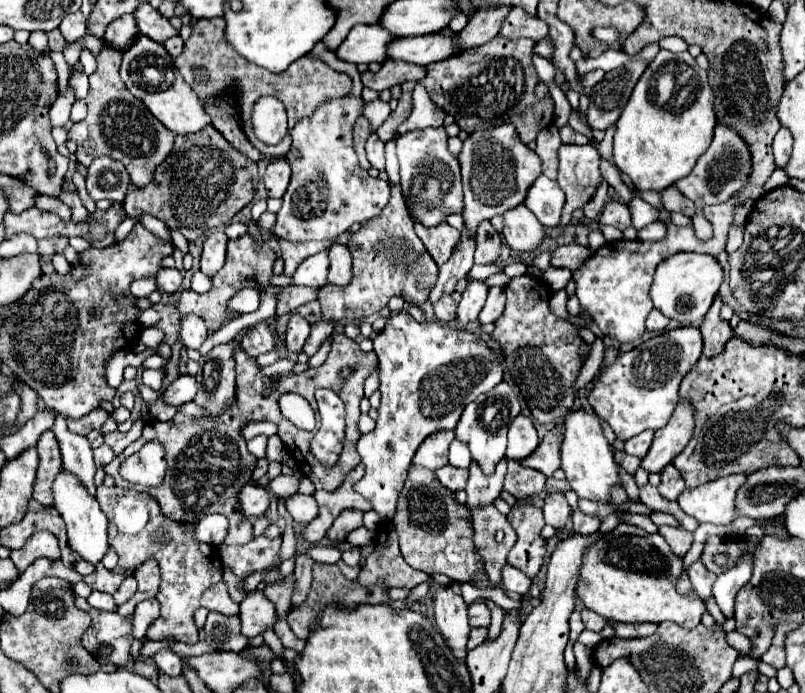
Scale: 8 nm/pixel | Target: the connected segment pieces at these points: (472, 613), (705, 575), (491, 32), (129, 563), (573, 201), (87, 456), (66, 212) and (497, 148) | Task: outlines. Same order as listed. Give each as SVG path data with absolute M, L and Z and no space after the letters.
M474 601L468 609L470 625L472 627L488 627L490 625L490 609L486 607L484 601Z
M696 561L696 563L692 563L692 565L688 567L688 577L690 577L690 581L692 581L694 591L706 601L708 595L712 595L712 583L716 581L716 575L710 573L710 571L702 565L702 561Z
M492 5L486 9L480 9L478 13L474 13L474 17L468 21L466 29L460 31L460 43L464 45L464 49L474 49L490 39L494 39L506 19L506 15L510 13L510 5Z
M98 487L98 503L108 517L108 537L110 547L118 553L118 565L124 571L134 573L144 561L156 559L160 567L160 617L148 627L148 639L164 639L174 637L186 645L194 645L198 641L198 627L194 623L194 611L198 609L198 597L222 579L222 563L218 557L218 549L204 545L194 539L194 525L178 523L162 515L158 503L148 493L140 493L134 489L120 487Z
M562 145L560 147L560 171L558 185L566 193L566 205L562 211L562 227L570 223L570 213L582 209L602 183L600 153L588 145Z
M58 415L58 421L54 423L52 431L54 431L54 435L56 435L58 443L60 443L64 469L70 475L74 475L86 487L86 491L92 497L96 497L96 485L94 485L96 465L94 465L90 441L86 437L70 433L68 427L66 427L66 419L60 417L60 415Z
M38 195L38 201L36 201L36 207L40 207L40 209L46 209L46 211L52 211L52 213L56 213L56 215L60 215L62 219L70 219L70 215L72 215L72 211L70 211L70 207L68 205L64 205L60 199L56 199L56 197L48 197L48 195Z
M500 125L492 131L478 131L468 135L464 141L462 153L460 153L460 165L462 165L462 183L464 183L464 221L472 233L476 233L476 227L484 219L492 219L494 215L504 215L508 209L514 209L524 203L528 189L536 181L536 177L542 173L542 161L540 157L522 141L518 141L518 135L514 133L512 125Z

